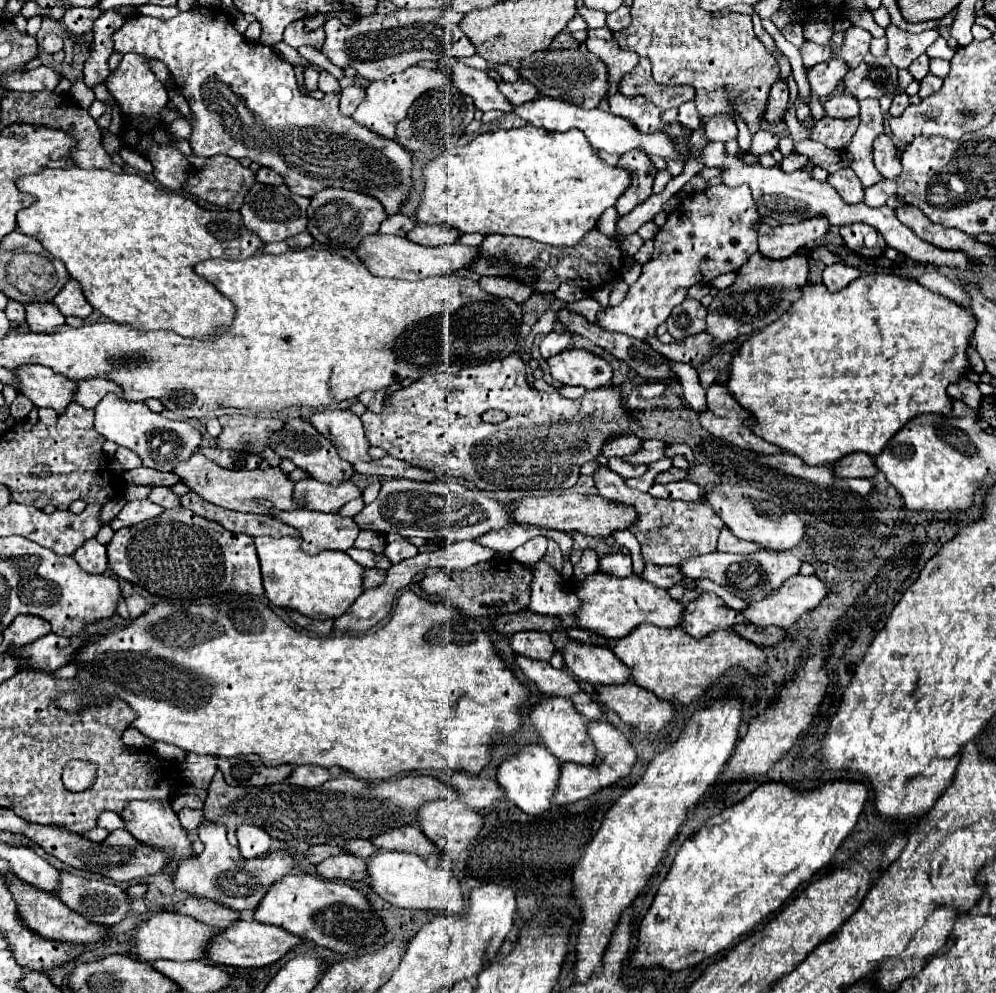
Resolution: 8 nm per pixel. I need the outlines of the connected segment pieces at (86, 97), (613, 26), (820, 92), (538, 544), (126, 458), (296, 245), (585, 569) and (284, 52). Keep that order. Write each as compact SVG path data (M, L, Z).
M77 79L77 81L73 81L73 85L71 85L71 95L74 98L76 103L79 103L81 107L84 109L88 109L89 105L93 103L93 99L95 99L95 95L93 95L93 91L83 83L83 79Z
M621 5L617 11L607 15L607 27L611 31L623 31L629 25L631 25L631 15L629 15L629 9L625 9L625 5Z
M829 59L825 63L813 65L807 73L813 95L819 99L829 97L831 91L837 87L837 83L845 77L847 71L849 71L849 67L841 59Z
M537 535L531 541L527 541L525 545L517 547L511 553L511 557L517 559L517 561L521 561L523 565L533 565L533 563L537 563L545 555L545 549L547 549L547 537Z
M117 447L115 459L121 463L123 471L131 471L131 469L135 469L135 467L139 467L139 465L143 463L143 461L141 461L131 449L127 449L127 447Z
M303 231L303 233L299 233L299 235L295 235L295 237L289 237L289 241L285 241L291 249L305 249L305 247L309 247L311 243L313 243L313 237L307 233L307 231Z
M587 547L583 551L579 563L573 567L573 575L575 577L587 577L589 573L597 571L597 559L599 559L599 553L593 547Z
M279 41L277 45L273 45L273 49L287 61L287 63L291 63L291 65L299 65L299 67L303 67L303 69L309 69L309 67L313 67L313 63L311 61L307 61L305 57L301 57L299 55L299 51L295 49L295 47L291 47L291 45L287 45L285 41Z

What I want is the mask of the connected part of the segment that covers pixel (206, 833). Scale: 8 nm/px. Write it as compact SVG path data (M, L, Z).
M203 823L199 825L199 833L205 845L203 853L179 861L177 871L171 877L175 889L181 889L193 897L209 899L235 911L253 911L271 881L277 881L277 877L283 877L283 873L295 871L295 861L287 851L273 851L259 859L245 859L237 847L229 845L223 825Z

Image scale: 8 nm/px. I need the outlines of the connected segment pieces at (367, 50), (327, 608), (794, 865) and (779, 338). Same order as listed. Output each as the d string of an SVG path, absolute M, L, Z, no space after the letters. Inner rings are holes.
M395 9L387 15L367 15L359 17L353 25L345 27L337 13L325 23L325 41L321 53L341 69L353 67L357 77L367 81L387 79L393 73L401 73L417 61L429 59L439 61L441 57L471 57L475 55L473 43L461 33L459 21L463 13L453 9Z
M255 537L255 547L261 563L261 575L263 575L263 587L267 599L285 609L299 611L311 619L325 619L325 617L339 617L349 609L349 605L363 593L363 567L355 563L347 553L343 551L321 551L317 555L307 555L301 551L301 539L299 537Z
M835 779L809 791L785 781L765 781L743 801L707 819L705 825L681 845L667 877L659 885L655 901L639 925L639 943L633 953L633 965L663 965L671 971L679 971L727 949L769 913L781 909L787 897L803 881L811 879L817 869L831 861L837 847L855 829L867 799L869 789L859 781Z
M873 273L873 275L859 277L857 281L851 281L851 285L847 285L845 289L841 289L837 293L829 293L823 283L817 283L817 285L807 283L799 291L801 291L799 301L795 301L777 321L773 321L765 329L749 335L735 349L735 355L731 357L731 361L727 365L727 373L729 373L727 383L725 383L727 391L749 413L743 423L757 437L801 457L807 465L827 465L827 463L839 461L841 457L845 457L849 453L857 453L857 451L863 451L863 453L875 457L883 451L885 443L909 419L923 415L923 413L943 413L945 415L951 411L951 397L947 395L947 385L951 381L959 379L965 373L965 369L969 367L965 351L969 347L969 335L975 329L973 315L965 307L945 299L943 295L937 295L937 293L925 289L915 279L905 279L905 277L897 277L897 275L885 275L885 273Z

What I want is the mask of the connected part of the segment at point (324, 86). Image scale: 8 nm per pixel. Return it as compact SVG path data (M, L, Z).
M321 71L321 77L319 77L319 89L323 93L339 93L339 81L329 73L329 71Z

